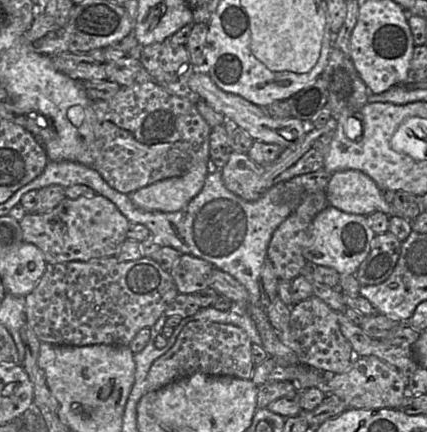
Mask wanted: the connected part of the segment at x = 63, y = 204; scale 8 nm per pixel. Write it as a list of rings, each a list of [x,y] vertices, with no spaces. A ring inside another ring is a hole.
[[[95,194],[75,199],[65,197],[46,213],[26,213],[19,224],[23,240],[38,247],[47,263],[61,263],[115,256],[127,239],[129,221],[109,199]]]

